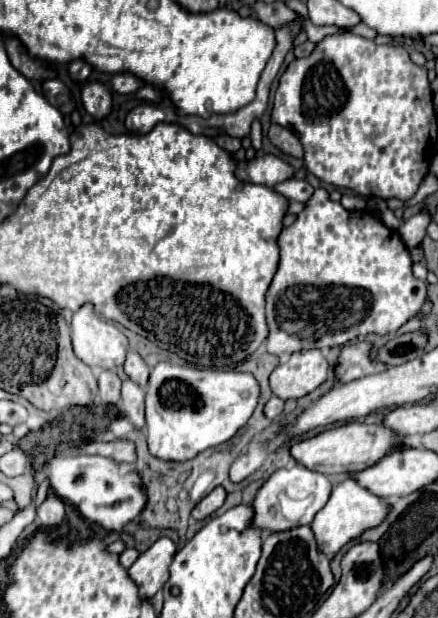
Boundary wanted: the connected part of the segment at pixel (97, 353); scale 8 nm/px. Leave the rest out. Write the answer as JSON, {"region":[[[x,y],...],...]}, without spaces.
{"region":[[[82,305],[70,323],[72,345],[78,359],[92,367],[116,369],[124,365],[128,353],[126,335],[112,323],[94,315],[92,305]]]}

